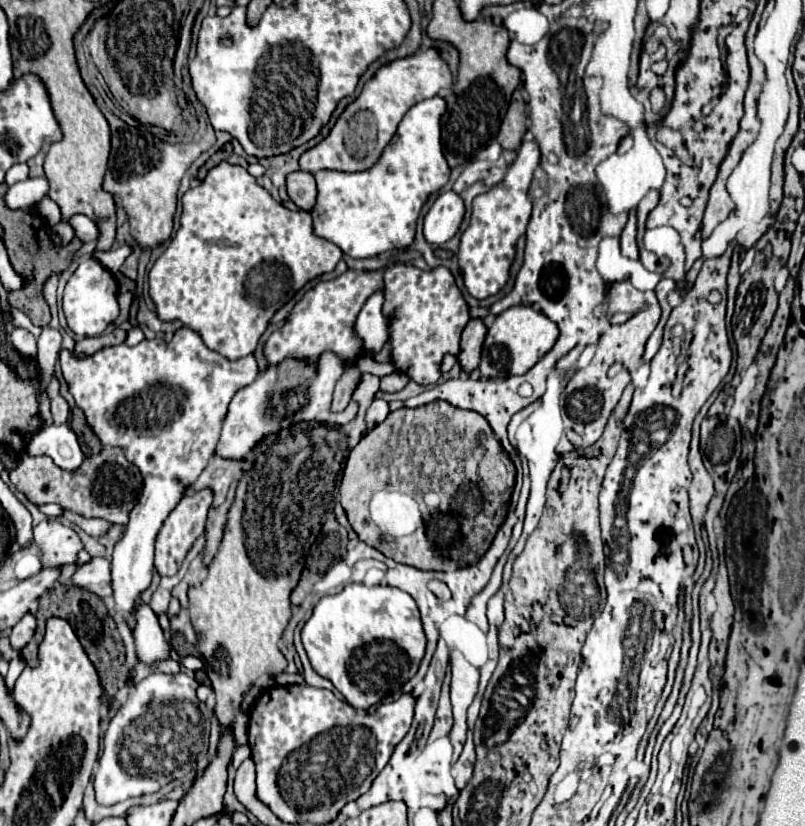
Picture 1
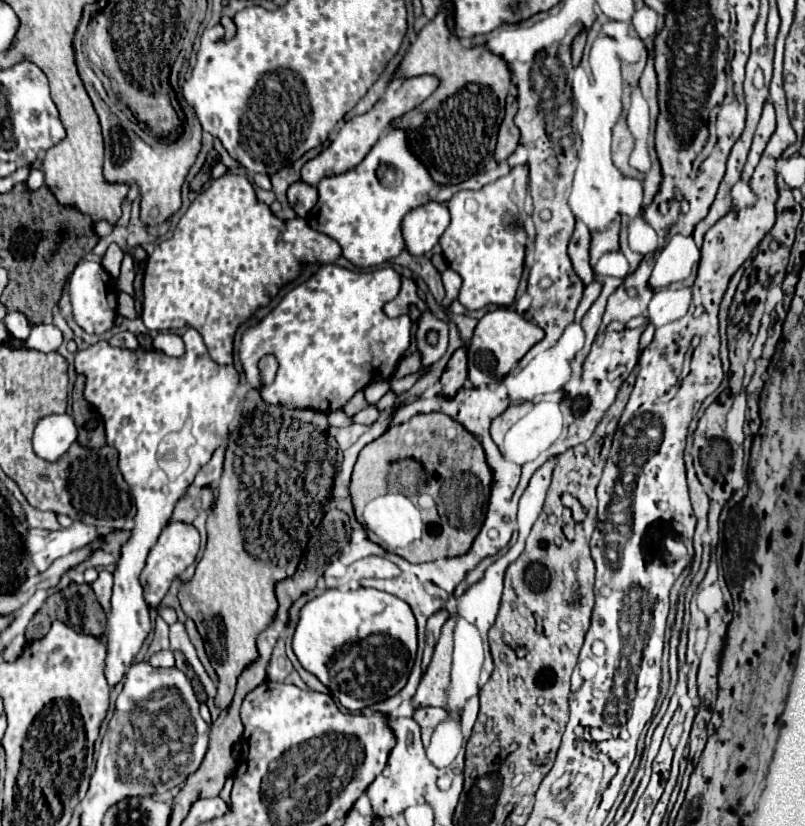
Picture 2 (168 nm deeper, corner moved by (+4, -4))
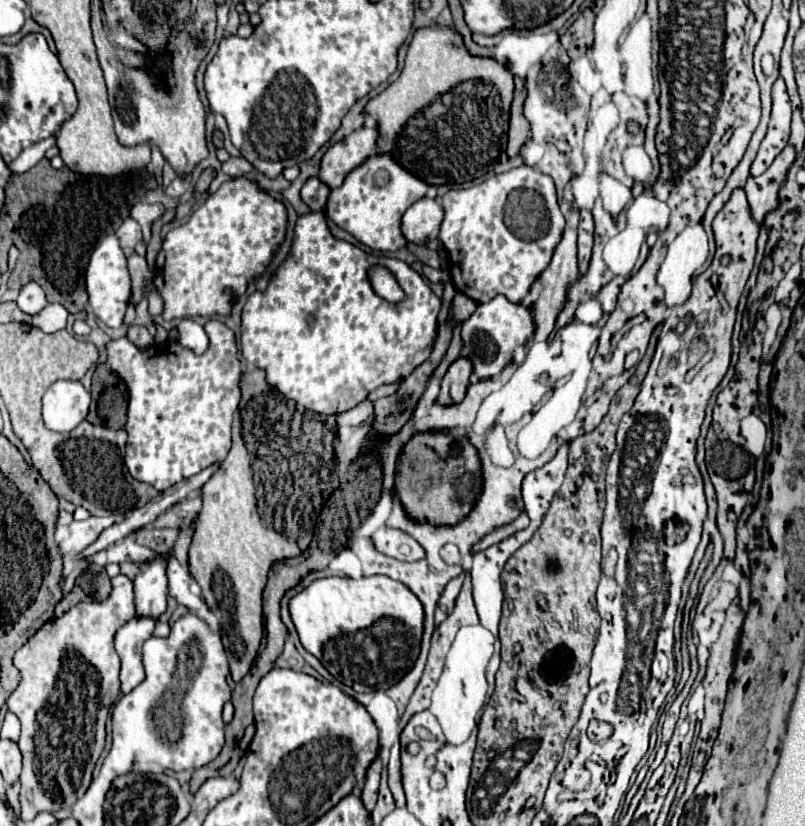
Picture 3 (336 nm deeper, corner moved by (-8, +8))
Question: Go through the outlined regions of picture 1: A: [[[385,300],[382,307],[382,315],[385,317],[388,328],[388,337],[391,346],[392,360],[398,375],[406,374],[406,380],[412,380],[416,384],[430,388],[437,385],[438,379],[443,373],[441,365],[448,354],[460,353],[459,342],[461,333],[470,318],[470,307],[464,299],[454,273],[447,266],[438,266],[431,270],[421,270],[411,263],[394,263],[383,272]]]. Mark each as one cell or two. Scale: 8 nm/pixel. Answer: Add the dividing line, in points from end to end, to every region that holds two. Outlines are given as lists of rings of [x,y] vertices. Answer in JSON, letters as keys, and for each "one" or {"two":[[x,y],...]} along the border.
{"A":"one"}

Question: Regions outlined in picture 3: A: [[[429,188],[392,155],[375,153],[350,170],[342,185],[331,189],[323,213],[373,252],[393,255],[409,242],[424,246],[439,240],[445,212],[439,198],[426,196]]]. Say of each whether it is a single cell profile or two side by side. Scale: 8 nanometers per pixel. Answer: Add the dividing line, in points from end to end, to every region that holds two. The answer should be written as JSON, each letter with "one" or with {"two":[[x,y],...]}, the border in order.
{"A":{"two":[[425,196],[416,200],[403,213],[401,218],[401,233],[408,242]]}}

